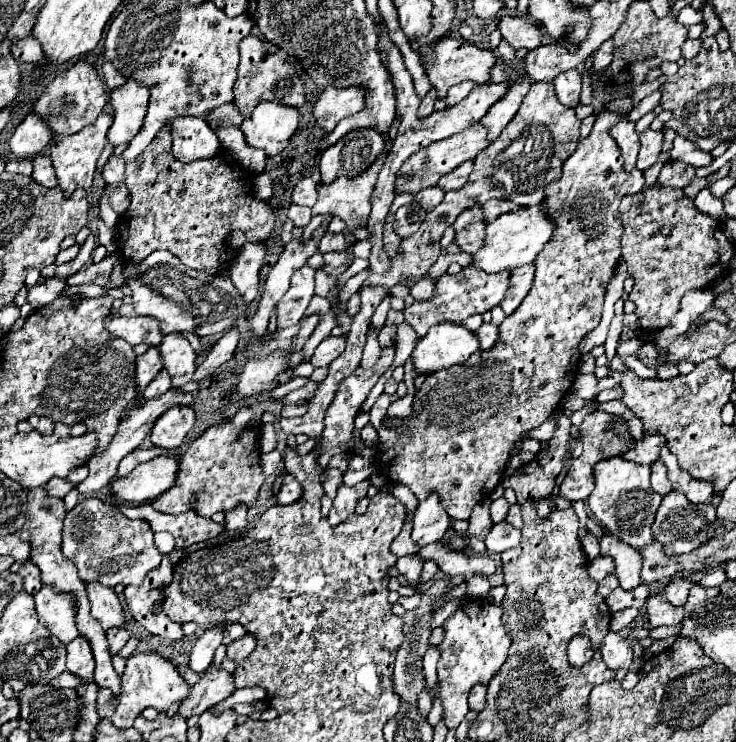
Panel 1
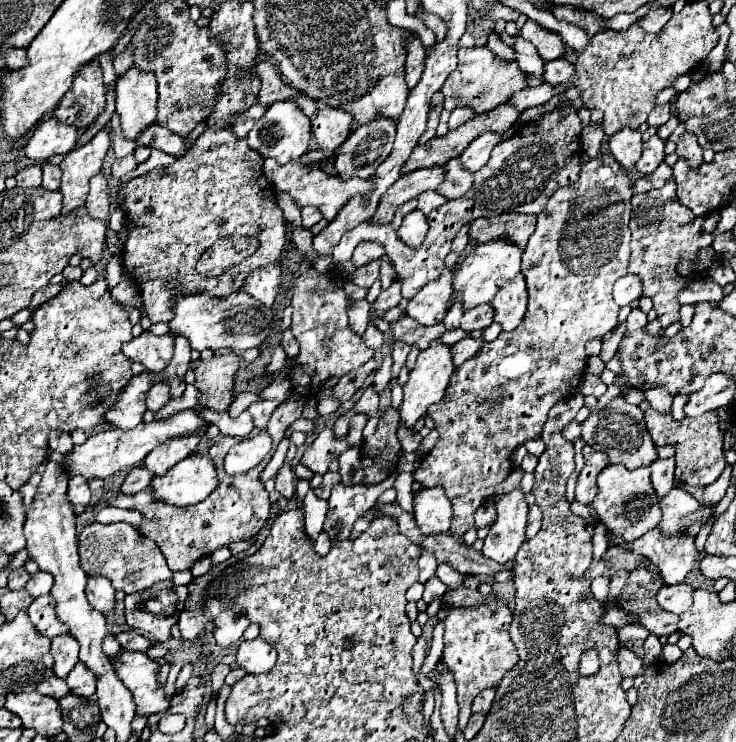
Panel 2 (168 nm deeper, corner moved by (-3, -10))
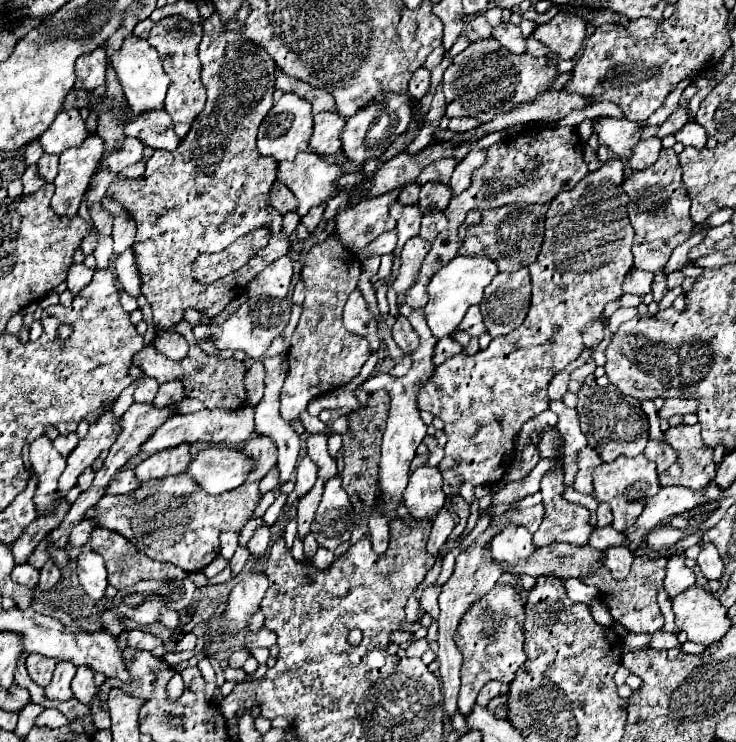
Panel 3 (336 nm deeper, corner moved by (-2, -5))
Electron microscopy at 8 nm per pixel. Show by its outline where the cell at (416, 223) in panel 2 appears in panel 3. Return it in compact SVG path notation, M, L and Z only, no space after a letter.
M394 201L392 207L390 207L390 215L396 219L396 231L398 231L398 243L395 249L395 260L393 263L391 276L392 278L385 282L387 286L393 283L398 275L401 265L400 252L404 243L412 237L416 237L420 233L420 219L422 219L422 213L416 205L402 205L400 201Z

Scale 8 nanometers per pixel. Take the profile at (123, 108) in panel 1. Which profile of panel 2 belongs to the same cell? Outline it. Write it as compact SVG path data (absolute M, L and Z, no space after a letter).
M133 66L117 80L115 86L115 104L117 104L117 114L121 118L121 130L127 140L137 140L137 136L153 124L155 114L157 114L157 80L155 74L149 72L139 72Z

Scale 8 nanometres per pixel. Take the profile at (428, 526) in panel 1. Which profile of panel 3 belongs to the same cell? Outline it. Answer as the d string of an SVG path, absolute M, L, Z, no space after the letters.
M422 465L418 467L408 481L404 491L404 507L414 519L434 517L446 503L446 495L442 491L442 477L438 467Z

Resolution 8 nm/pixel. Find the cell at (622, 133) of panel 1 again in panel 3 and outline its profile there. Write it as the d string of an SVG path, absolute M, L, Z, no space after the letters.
M596 117L592 129L598 135L600 145L608 147L618 159L630 159L632 147L640 141L640 125L628 119Z

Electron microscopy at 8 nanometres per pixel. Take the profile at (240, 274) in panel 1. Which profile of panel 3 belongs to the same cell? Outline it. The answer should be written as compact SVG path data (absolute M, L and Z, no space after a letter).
M280 257L272 265L268 265L256 279L250 281L248 285L248 295L270 295L276 299L284 299L290 289L292 281L292 261L290 257Z

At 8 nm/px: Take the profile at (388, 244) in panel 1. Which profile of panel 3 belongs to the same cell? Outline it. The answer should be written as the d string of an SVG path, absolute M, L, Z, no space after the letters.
M410 183L410 185L406 185L406 187L400 191L398 199L400 199L404 205L416 205L416 203L418 203L418 193L420 193L420 185L418 185L418 183Z

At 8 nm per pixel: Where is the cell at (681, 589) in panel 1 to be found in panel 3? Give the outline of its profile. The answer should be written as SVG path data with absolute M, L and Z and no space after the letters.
M674 555L668 559L666 565L666 579L664 579L664 589L668 591L670 597L676 597L676 593L682 593L696 581L694 571L684 565L684 557Z

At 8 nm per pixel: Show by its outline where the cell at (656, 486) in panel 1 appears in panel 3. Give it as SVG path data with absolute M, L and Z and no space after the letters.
M650 439L644 449L644 455L658 465L658 473L664 473L676 461L676 451L666 441Z

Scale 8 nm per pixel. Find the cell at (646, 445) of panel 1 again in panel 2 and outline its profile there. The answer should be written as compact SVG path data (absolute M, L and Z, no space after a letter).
M621 396L613 398L605 408L601 408L599 412L593 412L583 424L583 440L605 452L611 460L611 464L623 464L629 470L635 470L639 466L651 466L657 460L657 446L653 444L645 420L643 420L643 412L639 410L639 406L625 402Z

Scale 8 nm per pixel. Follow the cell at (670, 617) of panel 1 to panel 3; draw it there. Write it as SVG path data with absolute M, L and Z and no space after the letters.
M634 559L632 569L624 581L612 579L606 567L600 567L598 573L588 575L582 581L598 589L600 599L612 613L614 621L626 627L630 633L656 633L664 625L664 617L656 603L656 593L664 581L664 573L666 573L666 559Z

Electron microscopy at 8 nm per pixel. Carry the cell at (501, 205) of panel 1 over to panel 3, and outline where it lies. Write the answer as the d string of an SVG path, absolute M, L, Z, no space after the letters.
M514 203L504 205L500 209L490 209L482 213L482 221L468 227L468 233L458 249L458 255L464 257L488 257L500 269L498 271L516 271L520 267L530 267L544 241L544 219L550 203L544 205L528 205L528 203Z

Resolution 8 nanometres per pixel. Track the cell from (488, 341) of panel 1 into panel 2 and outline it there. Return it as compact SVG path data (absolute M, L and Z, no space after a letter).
M467 336L465 340L451 346L453 348L453 362L457 362L457 366L461 366L465 360L473 358L477 354L477 350L481 350L481 346L483 346L483 338Z

